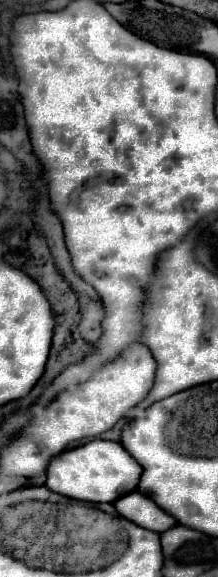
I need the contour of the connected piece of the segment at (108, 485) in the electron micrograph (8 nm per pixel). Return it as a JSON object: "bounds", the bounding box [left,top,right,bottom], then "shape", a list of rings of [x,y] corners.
{"bounds":[47,440,141,502],"shape":[[[91,440],[83,446],[71,448],[55,456],[47,468],[47,488],[67,498],[83,502],[115,502],[117,498],[133,492],[141,478],[141,466],[133,456],[123,452],[119,442]]]}

